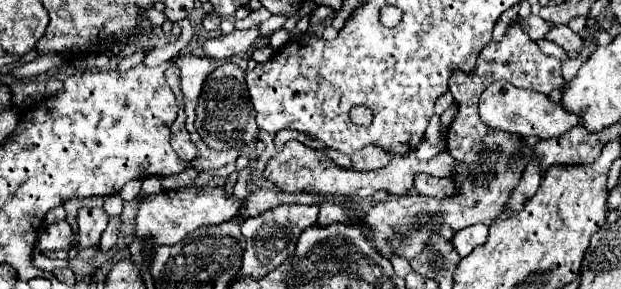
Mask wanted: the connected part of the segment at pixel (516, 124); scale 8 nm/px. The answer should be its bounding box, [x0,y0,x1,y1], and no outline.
[480,81,580,139]

